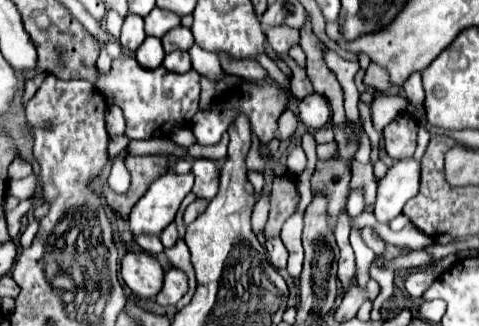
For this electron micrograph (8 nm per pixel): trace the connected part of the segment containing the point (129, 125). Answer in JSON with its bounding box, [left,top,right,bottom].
[98,54,200,140]

